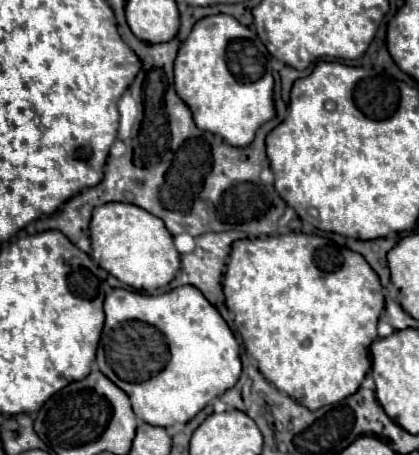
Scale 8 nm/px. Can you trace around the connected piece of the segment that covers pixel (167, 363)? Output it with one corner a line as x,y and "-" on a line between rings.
182,286
182,288
176,288
168,294
160,294
160,296
144,296
140,292
132,292
132,290
124,290
124,288
116,288
112,290
106,300
104,300
104,314
106,314
106,320
104,320
104,332
102,332
102,340
98,344
98,354
96,354
96,362
98,362
98,368
100,372
104,372
104,376
108,376
120,390
124,390
132,402
132,408
134,408
134,414
152,424
152,426
162,426
162,428
168,428
168,426
174,426
174,424
186,424
190,422
204,406
208,406
216,396
222,396
226,390
230,390
236,382
238,382
238,376
242,372
242,364
240,364
240,346
236,346
236,336
232,334
230,326
226,324
226,320
220,316
220,312
204,298
204,294
194,288
194,286

